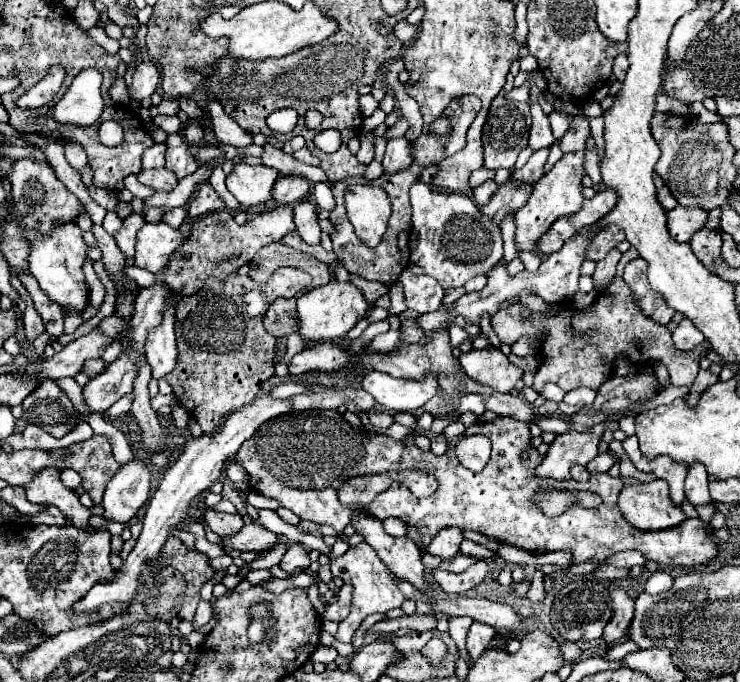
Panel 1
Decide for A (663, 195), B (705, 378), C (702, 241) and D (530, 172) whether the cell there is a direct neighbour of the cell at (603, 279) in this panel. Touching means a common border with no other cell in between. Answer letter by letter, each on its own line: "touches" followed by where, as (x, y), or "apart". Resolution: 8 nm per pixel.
A: apart
B: apart
C: apart
D: apart

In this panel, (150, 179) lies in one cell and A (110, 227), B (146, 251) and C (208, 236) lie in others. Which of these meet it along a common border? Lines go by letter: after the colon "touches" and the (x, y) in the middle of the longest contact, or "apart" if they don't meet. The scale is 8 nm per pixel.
A: apart
B: apart
C: apart

